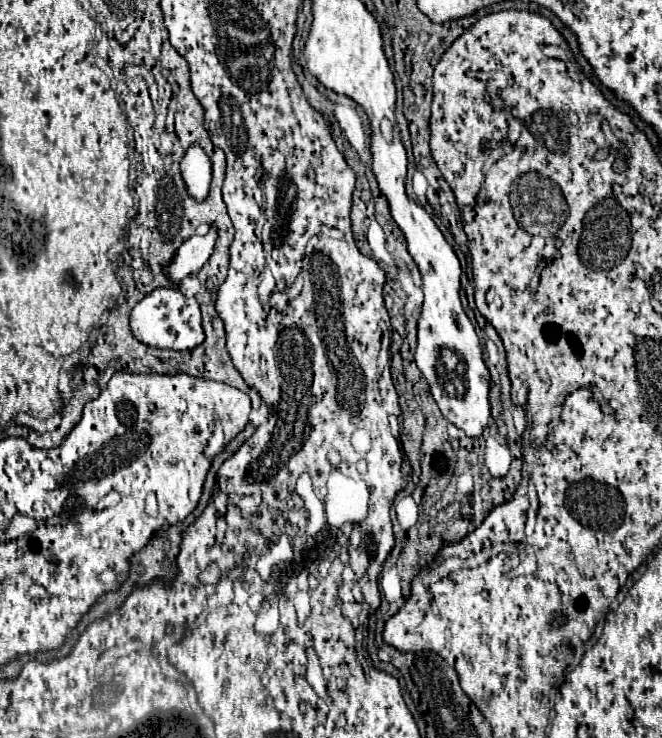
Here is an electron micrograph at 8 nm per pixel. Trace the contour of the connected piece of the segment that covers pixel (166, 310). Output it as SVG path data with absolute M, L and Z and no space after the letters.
M156 288L144 296L130 314L130 328L142 344L170 350L190 350L204 342L204 332L200 324L200 308L196 298L186 298L176 288Z

